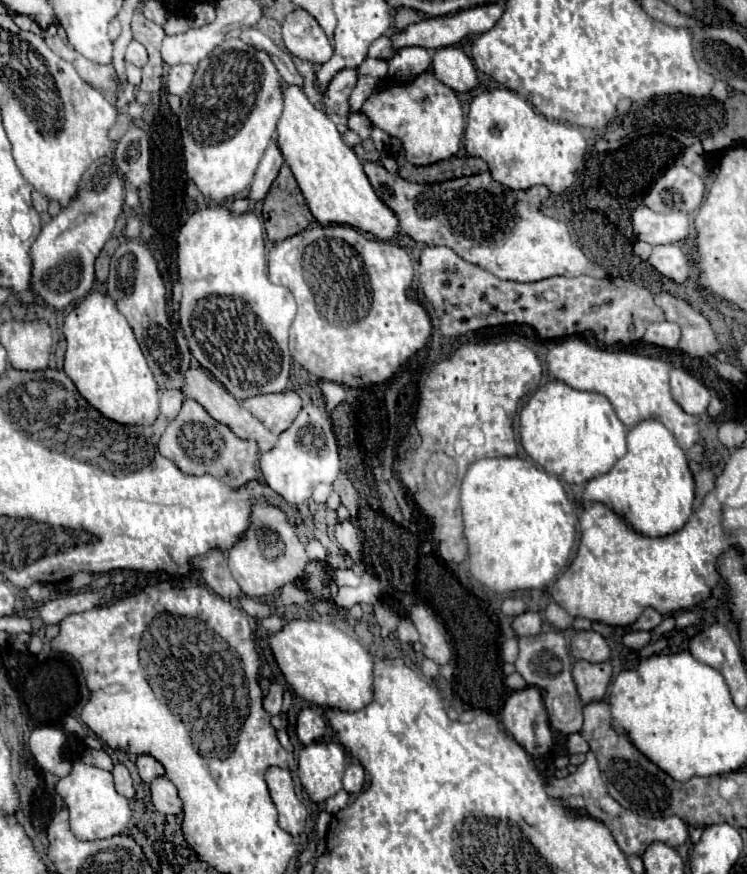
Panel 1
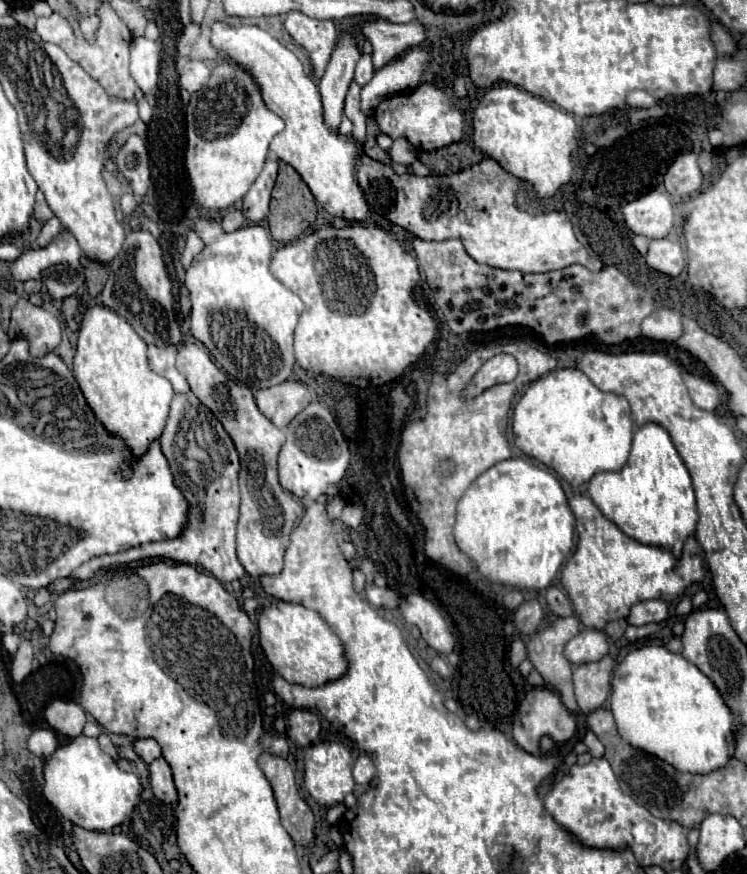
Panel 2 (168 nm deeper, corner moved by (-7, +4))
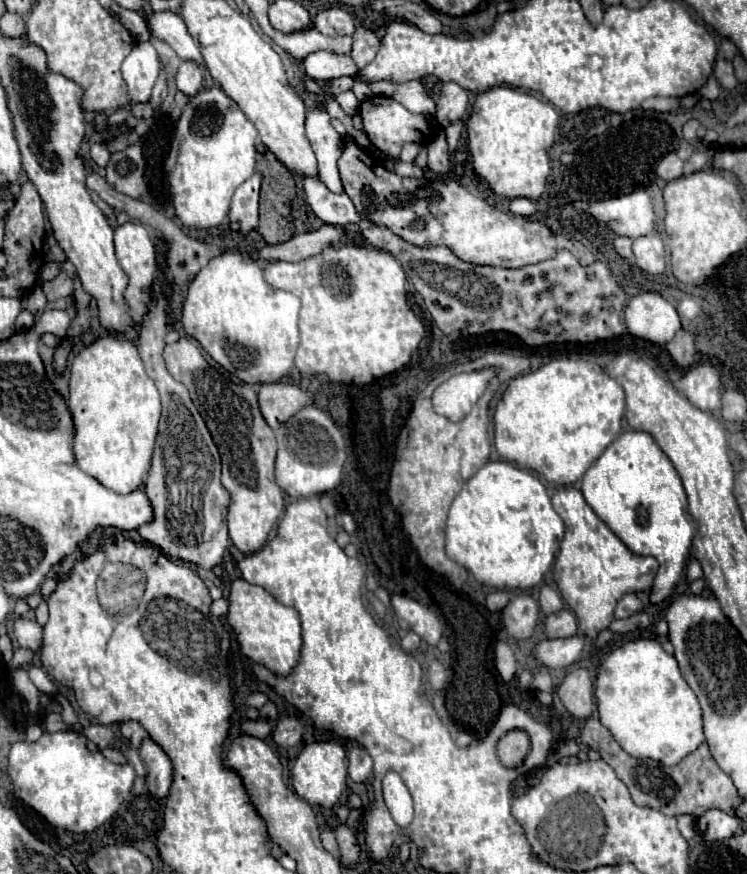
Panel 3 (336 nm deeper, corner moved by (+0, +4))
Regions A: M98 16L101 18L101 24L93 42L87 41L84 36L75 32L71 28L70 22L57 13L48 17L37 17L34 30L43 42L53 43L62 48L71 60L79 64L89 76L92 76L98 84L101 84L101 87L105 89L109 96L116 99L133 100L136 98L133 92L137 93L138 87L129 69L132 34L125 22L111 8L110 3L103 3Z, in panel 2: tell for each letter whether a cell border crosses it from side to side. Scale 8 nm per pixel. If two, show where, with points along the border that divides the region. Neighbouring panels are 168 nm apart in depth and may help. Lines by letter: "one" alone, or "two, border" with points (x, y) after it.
A: one

